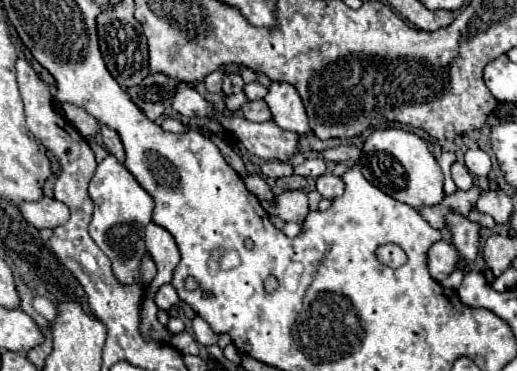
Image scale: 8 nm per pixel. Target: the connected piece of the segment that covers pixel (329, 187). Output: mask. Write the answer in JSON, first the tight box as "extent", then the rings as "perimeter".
{"extent":[316,175,344,197],"perimeter":[[[322,175],[316,179],[316,189],[322,197],[340,197],[344,193],[344,181],[336,175]]]}

